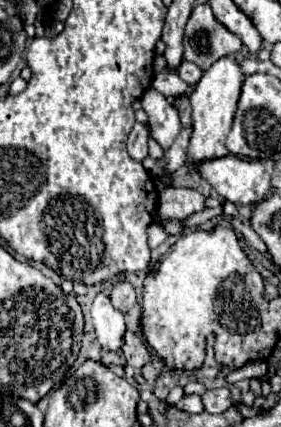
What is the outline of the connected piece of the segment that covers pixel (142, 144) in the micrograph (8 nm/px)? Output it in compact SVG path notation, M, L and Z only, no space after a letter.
M136 123L128 135L128 155L134 161L144 161L148 157L148 131L144 123Z

